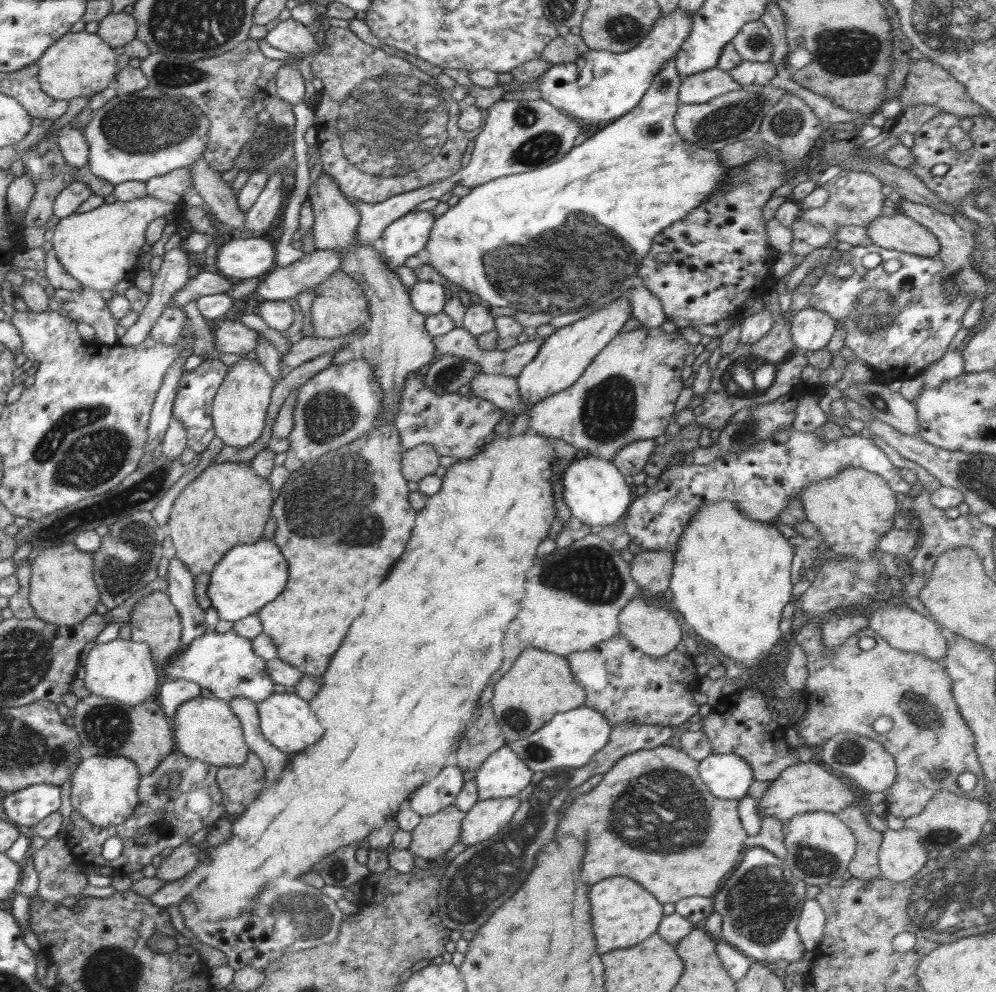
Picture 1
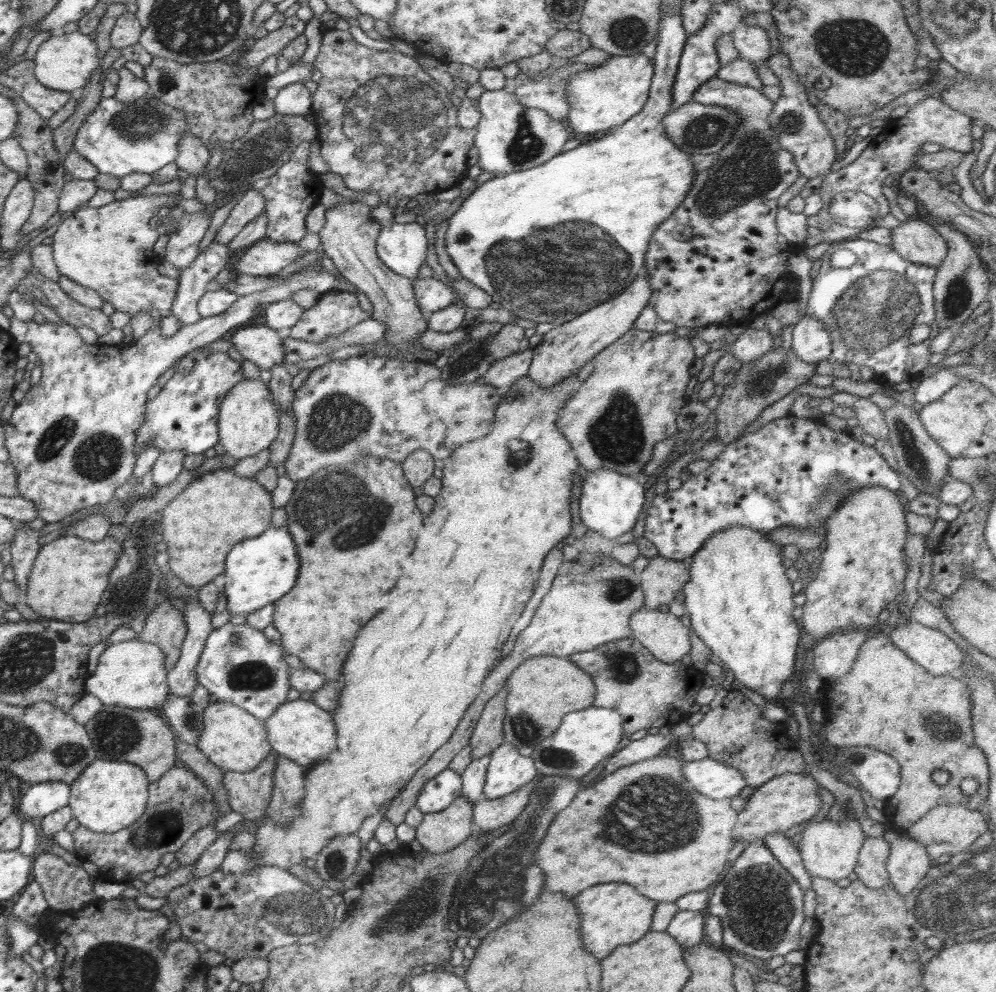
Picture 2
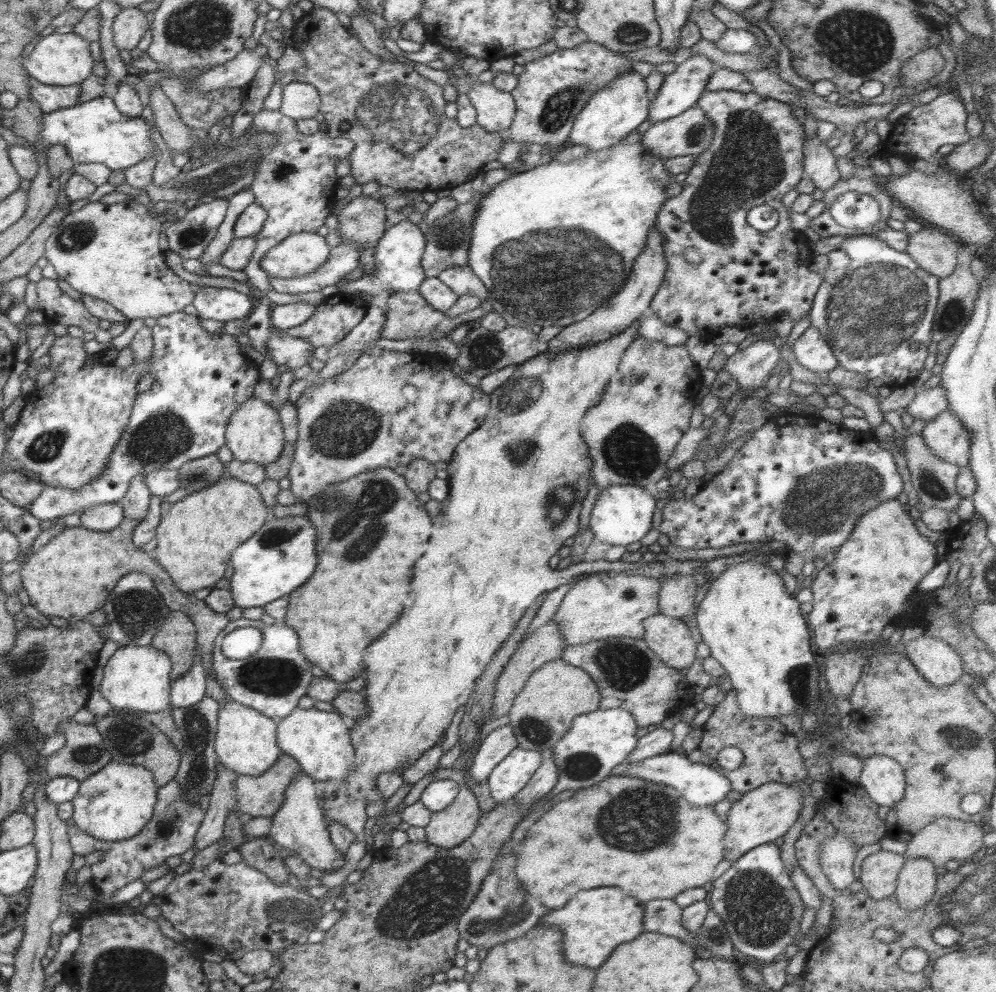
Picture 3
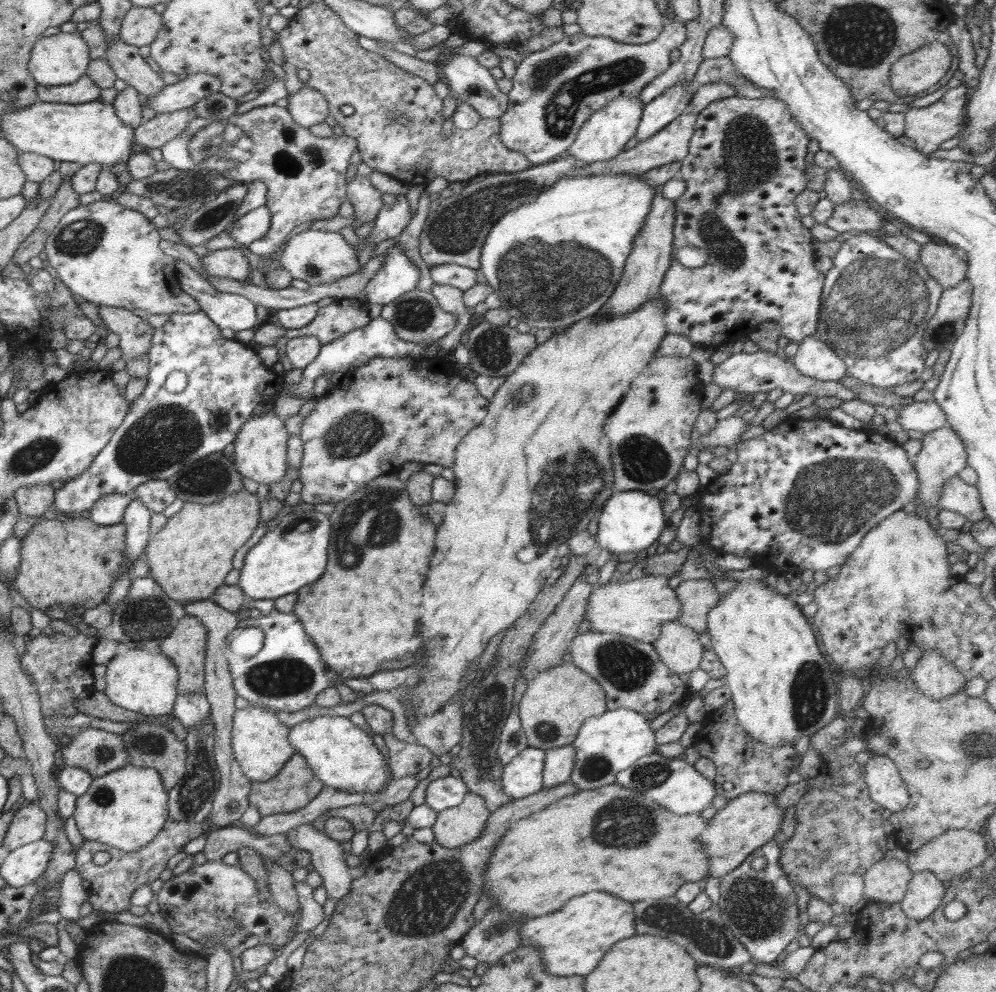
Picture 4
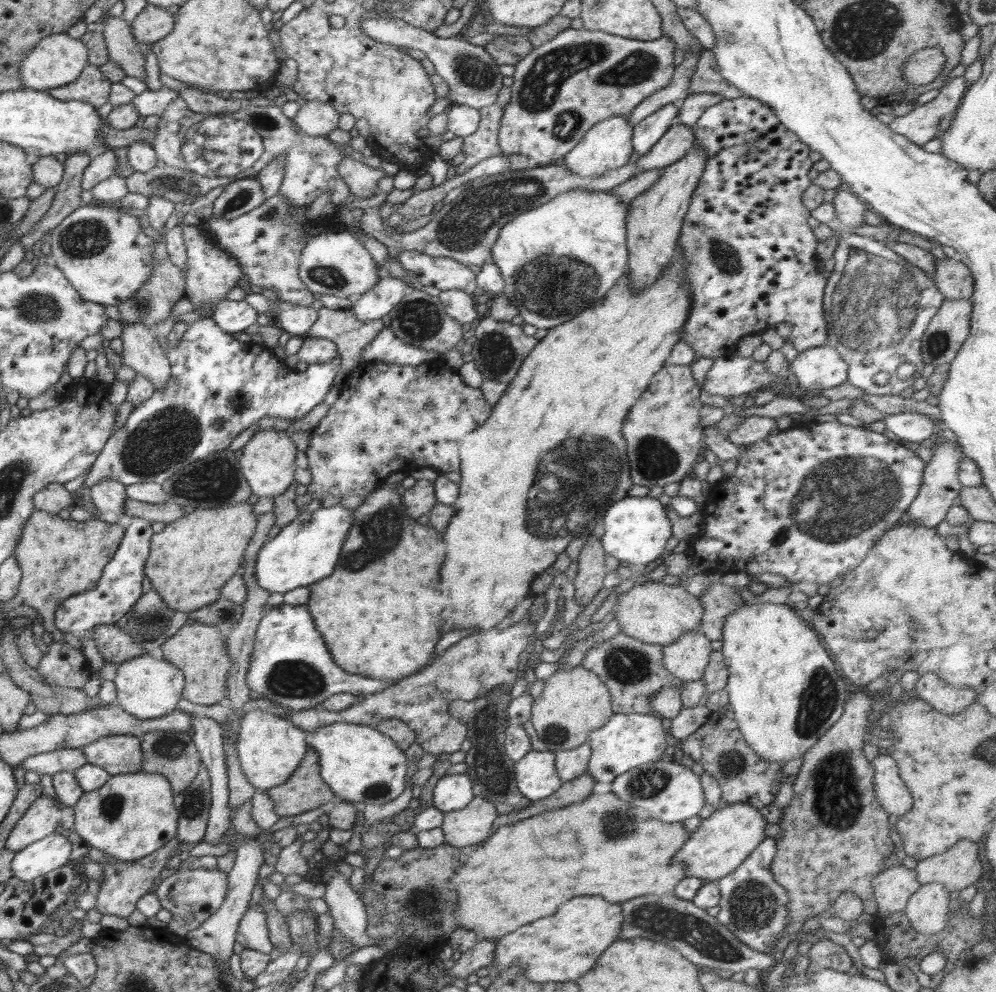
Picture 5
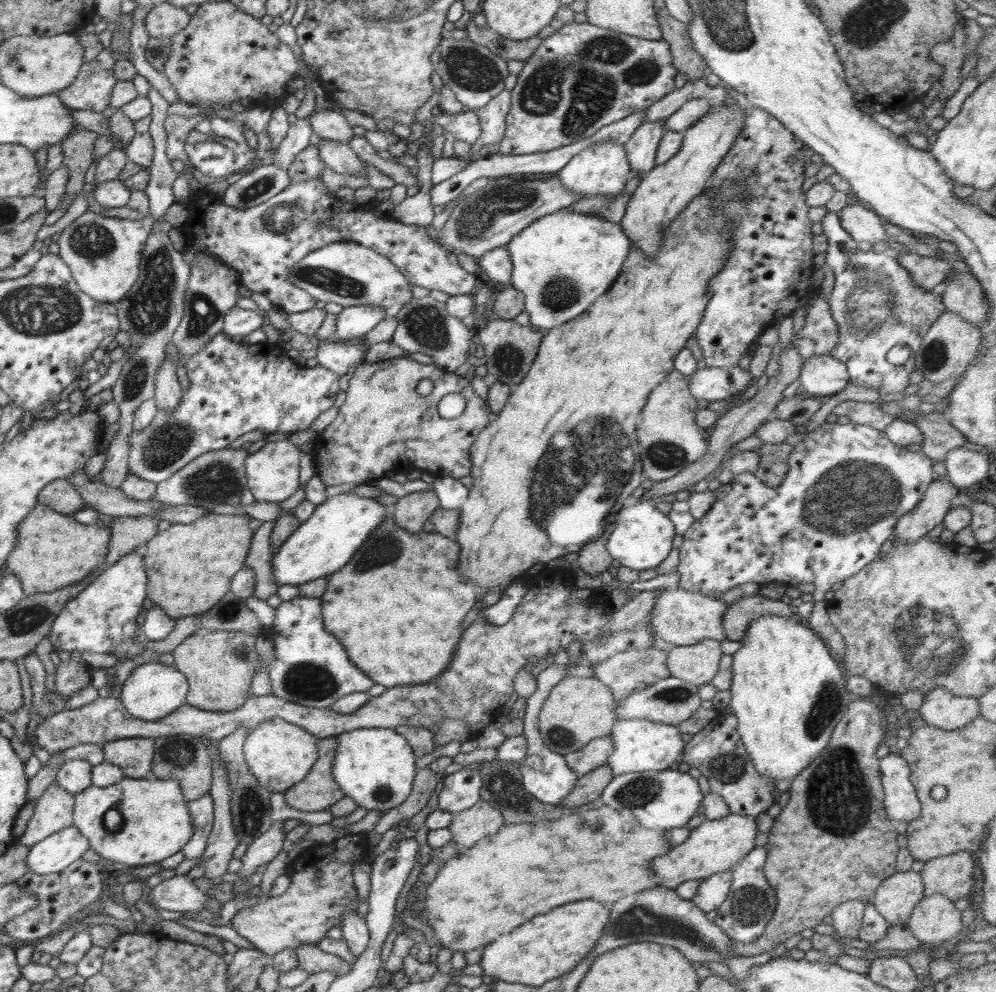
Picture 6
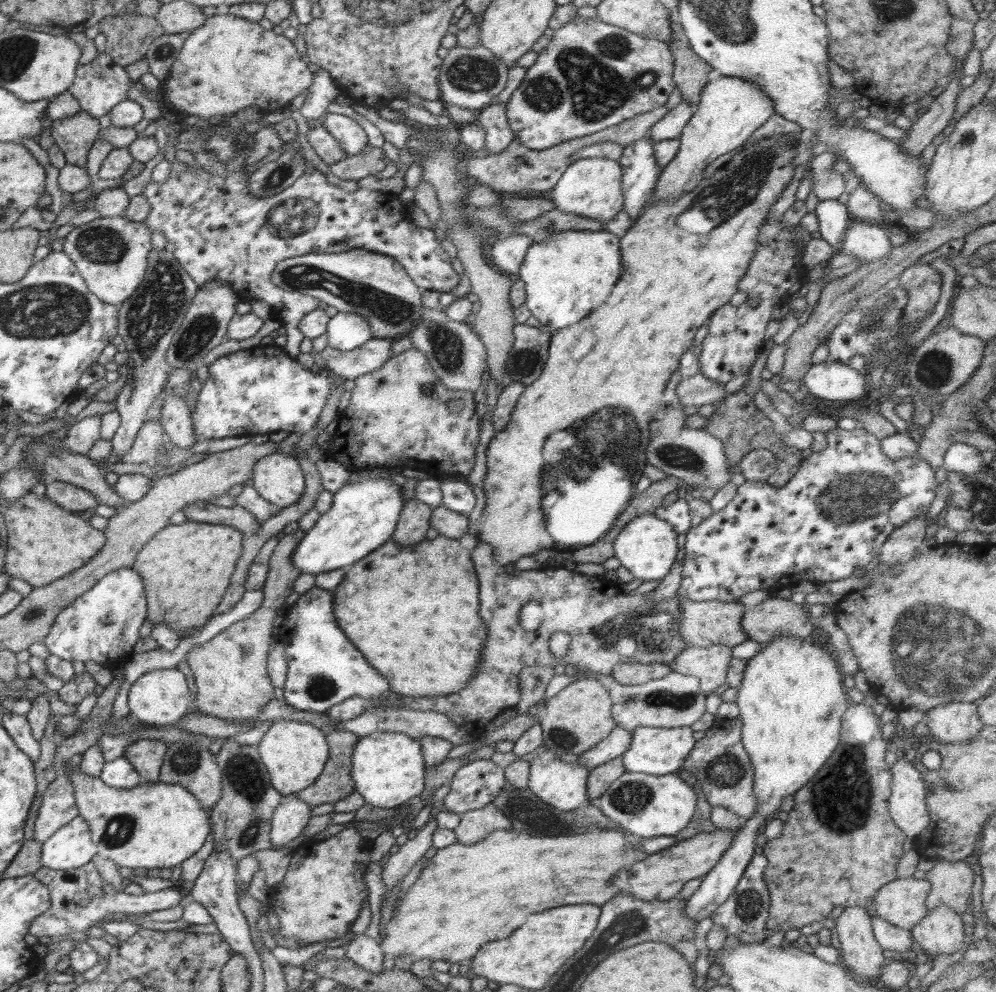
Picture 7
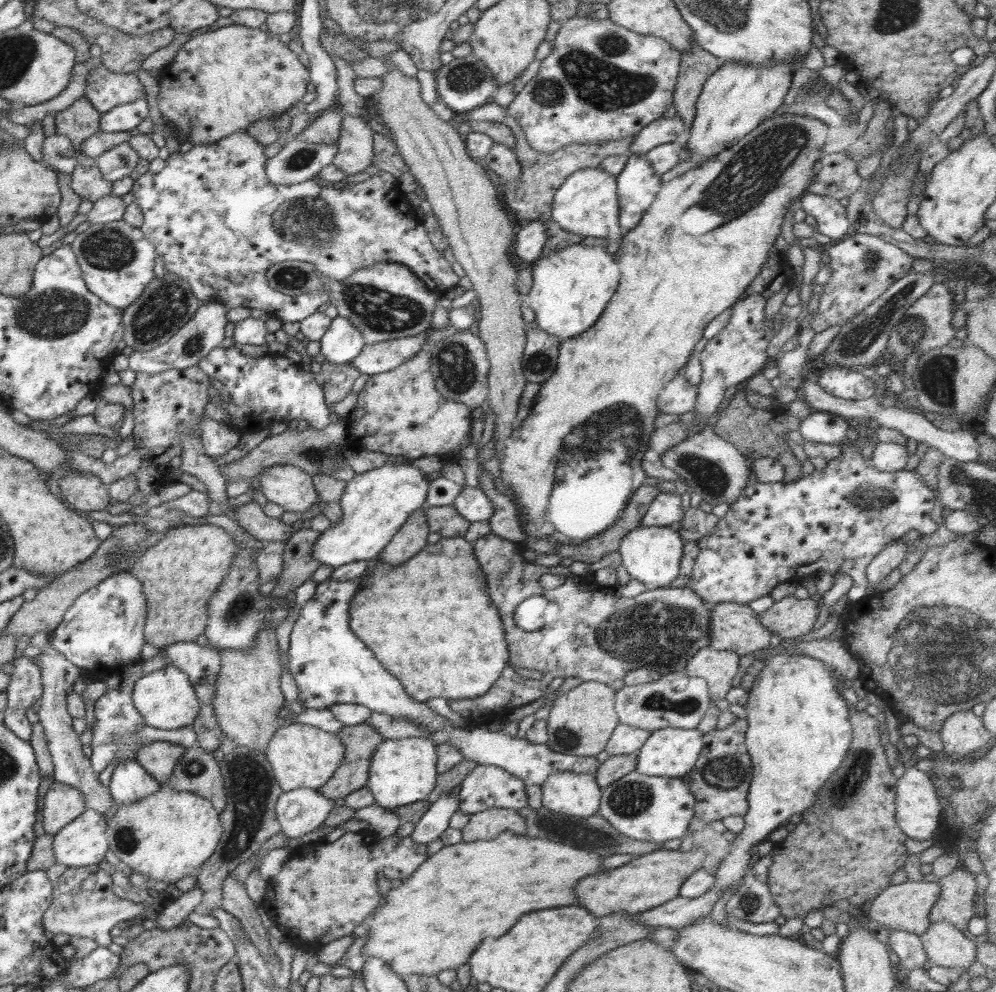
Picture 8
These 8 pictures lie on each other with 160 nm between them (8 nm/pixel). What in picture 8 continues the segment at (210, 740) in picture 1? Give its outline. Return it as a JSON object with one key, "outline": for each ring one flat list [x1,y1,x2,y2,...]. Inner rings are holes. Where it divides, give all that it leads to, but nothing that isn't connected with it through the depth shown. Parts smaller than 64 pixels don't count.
{"outline":[[290,722,274,732,265,758,272,767,278,786,283,792,288,792,296,788,317,789,326,784,342,762,345,750,336,734,320,730,317,725]]}

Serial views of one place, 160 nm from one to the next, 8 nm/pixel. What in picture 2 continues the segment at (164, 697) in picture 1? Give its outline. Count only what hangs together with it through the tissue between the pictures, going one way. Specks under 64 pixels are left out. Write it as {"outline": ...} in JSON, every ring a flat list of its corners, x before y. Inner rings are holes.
{"outline":[[198,684,188,698,178,698,169,694,162,704,162,712,177,740,198,746,200,732,204,730,202,714,210,704,211,692]]}

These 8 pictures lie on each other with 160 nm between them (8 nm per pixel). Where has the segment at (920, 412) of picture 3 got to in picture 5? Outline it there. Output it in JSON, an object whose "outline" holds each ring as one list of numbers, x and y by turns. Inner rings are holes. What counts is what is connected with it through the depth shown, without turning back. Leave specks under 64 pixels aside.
{"outline":[[919,412,887,415,884,418,887,433,898,441,918,442,930,438,935,432,935,422]]}

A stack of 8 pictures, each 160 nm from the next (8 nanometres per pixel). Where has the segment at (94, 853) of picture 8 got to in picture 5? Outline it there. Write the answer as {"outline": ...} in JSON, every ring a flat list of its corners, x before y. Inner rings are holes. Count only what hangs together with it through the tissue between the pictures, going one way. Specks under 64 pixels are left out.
{"outline":[[54,832,17,851,10,868,14,877,30,882,69,863,71,850,70,841,64,835]]}

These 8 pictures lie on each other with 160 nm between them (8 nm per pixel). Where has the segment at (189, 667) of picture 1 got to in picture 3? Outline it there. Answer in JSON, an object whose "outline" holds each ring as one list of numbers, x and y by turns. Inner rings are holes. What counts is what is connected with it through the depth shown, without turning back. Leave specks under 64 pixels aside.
{"outline":[[238,618,237,620,230,620,230,622,221,630,221,634,216,638,218,641,221,637,237,628,254,627,262,632,262,644,255,654,250,658,242,660,232,660,231,658,224,657,221,648,216,645,213,648,212,657,212,671,216,673,216,679,220,681,224,691,228,692,228,697,231,701,248,706,255,709,257,712,264,714,265,716,272,717,279,721,288,717,294,708,298,707,298,702,301,697,308,696,308,688,314,680,314,676,310,671,312,663,305,660,305,656,299,649,299,638,296,631,290,628,287,624,283,624,281,620,275,624,268,626,261,620,250,620,248,618]]}

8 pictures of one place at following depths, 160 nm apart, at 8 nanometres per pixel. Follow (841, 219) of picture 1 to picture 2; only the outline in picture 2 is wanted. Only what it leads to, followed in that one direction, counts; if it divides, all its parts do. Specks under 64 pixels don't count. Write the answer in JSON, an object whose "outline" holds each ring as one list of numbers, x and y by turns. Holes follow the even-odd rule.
{"outline":[[937,96,925,98,922,102,912,105,902,118,890,119,882,132,865,142,858,158,835,172,830,171,823,176,822,188,819,196,824,203,822,212,809,219,808,238,805,247,812,247,828,242,838,243,846,238,846,228,840,228,840,224,826,224,826,218,830,218,828,211,829,203,835,194,843,191,859,191,874,198,880,207,879,222,890,214,890,204,882,193,883,181,887,176,894,173,903,173,908,169,916,167,915,160,924,153,920,145,924,142,934,142,941,147,958,152,970,152,972,150,973,138,971,135,972,119,966,115,950,108]]}

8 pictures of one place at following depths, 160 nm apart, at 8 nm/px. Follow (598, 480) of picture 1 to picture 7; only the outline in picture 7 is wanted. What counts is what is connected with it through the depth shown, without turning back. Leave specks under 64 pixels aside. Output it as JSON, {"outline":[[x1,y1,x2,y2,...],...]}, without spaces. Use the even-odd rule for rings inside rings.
{"outline":[[654,513,635,516,617,534,613,542,614,554,621,565,627,568,635,578,647,580,660,580,666,576,678,556,677,532,671,524,658,518]]}

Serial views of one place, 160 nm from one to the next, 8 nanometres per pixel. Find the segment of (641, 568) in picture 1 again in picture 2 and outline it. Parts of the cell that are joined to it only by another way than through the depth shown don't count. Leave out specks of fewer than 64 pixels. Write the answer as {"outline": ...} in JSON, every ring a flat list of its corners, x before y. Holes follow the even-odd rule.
{"outline":[[655,556,649,560,643,572,638,574,645,596,645,607,656,609,681,598,684,584,690,580,686,560,677,561]]}

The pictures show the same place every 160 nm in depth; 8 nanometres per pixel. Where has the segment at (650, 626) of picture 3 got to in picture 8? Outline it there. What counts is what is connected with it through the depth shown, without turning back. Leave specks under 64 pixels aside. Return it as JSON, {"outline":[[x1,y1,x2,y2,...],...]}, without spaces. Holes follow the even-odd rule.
{"outline":[[700,649,686,665,686,675,702,678,708,684,712,701,722,700,734,688,732,682,739,672,739,654,733,650]]}

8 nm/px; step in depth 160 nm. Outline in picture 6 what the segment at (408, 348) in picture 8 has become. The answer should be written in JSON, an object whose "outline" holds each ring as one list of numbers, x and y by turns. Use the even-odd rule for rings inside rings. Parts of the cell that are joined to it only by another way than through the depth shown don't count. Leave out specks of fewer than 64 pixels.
{"outline":[[347,340,321,341,316,352,318,365,339,374,345,375,349,368,364,362,368,348,362,348]]}

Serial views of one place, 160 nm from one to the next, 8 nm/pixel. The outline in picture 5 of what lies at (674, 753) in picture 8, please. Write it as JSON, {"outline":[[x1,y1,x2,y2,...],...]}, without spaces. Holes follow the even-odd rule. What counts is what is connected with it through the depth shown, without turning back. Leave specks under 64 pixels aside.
{"outline":[[639,713,613,714,603,727,592,732,587,740,592,749,587,773,596,782,612,782,618,775,641,764,667,758,664,753,668,748,667,734,660,717]]}

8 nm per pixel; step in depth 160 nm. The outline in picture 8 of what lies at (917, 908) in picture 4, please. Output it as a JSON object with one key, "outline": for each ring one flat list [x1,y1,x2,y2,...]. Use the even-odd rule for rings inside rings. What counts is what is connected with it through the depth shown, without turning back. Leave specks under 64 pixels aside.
{"outline":[[949,922,931,923,926,932,919,937,928,959,934,965,966,970,976,961,975,941,968,939]]}

